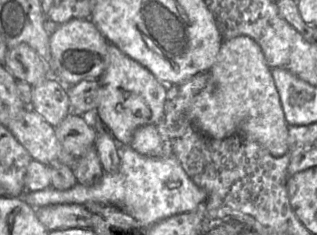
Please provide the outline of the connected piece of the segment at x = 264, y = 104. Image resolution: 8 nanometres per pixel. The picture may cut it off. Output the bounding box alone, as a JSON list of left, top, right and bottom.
[189,36,289,157]

